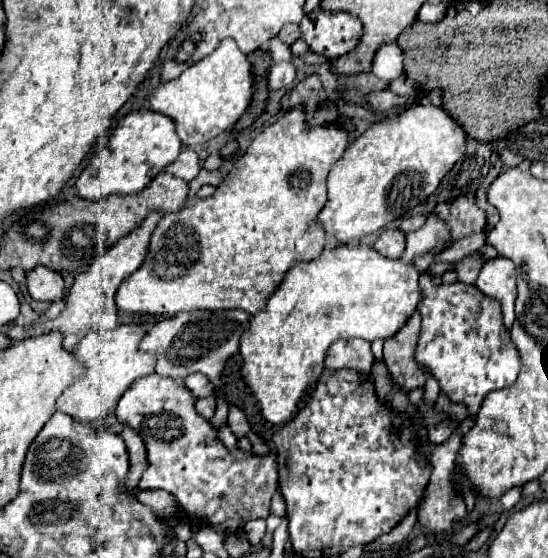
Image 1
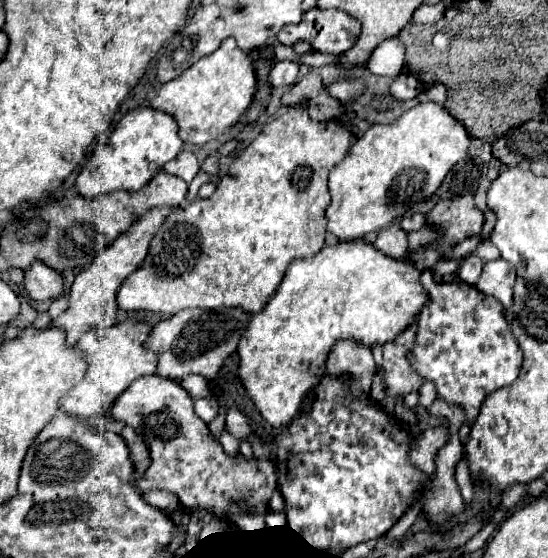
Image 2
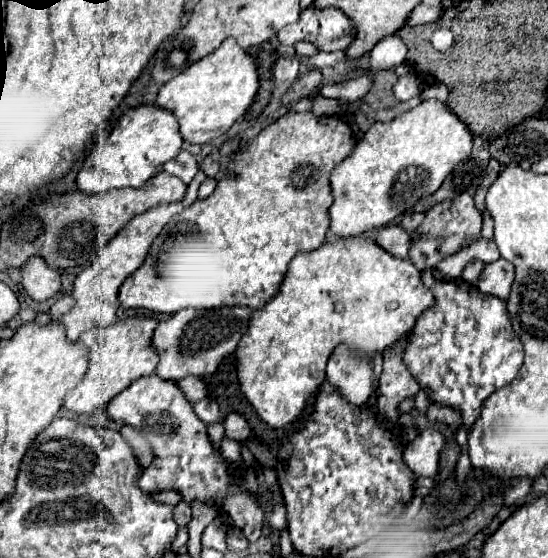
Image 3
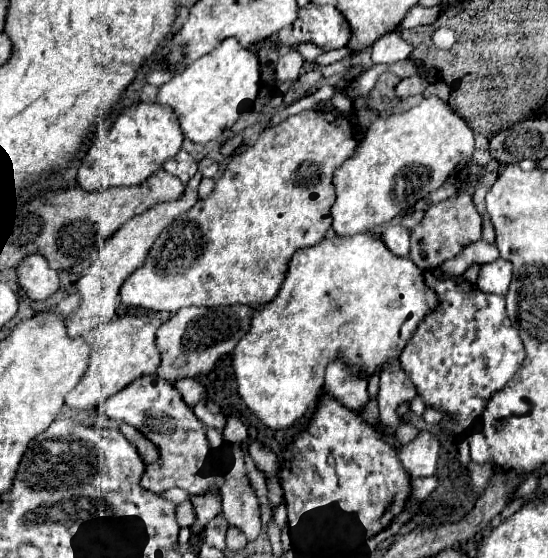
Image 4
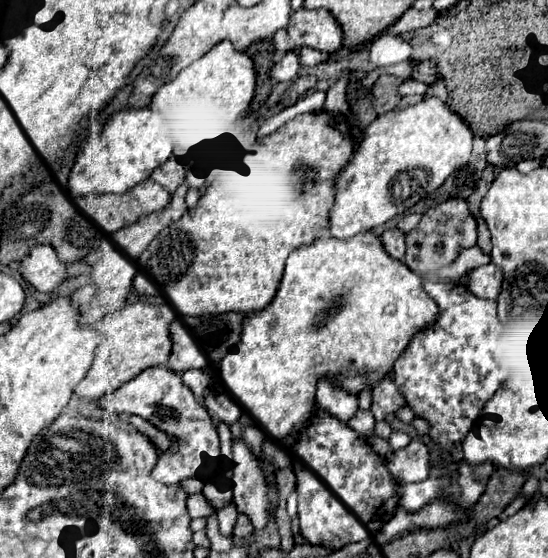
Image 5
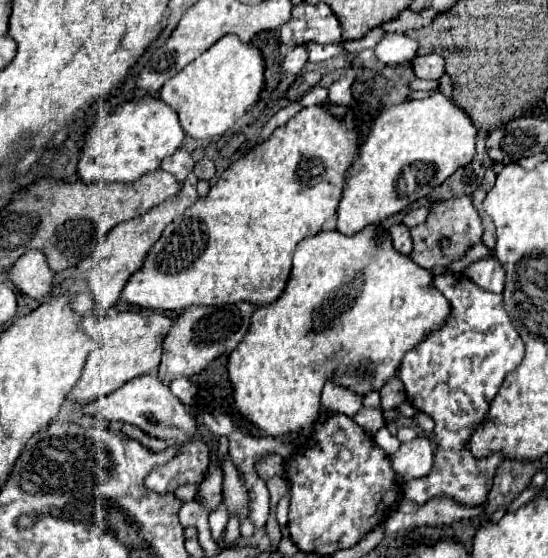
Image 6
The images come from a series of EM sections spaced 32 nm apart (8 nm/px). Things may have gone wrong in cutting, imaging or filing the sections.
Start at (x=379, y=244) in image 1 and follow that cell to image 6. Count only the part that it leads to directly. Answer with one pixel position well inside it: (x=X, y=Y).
(x=404, y=244)

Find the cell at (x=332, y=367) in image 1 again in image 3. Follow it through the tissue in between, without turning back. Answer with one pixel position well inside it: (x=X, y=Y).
(x=351, y=376)

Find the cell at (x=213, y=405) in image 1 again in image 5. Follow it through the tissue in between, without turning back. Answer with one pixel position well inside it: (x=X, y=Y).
(x=221, y=407)

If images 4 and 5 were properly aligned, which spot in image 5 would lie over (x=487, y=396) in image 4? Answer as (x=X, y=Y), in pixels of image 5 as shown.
(x=480, y=402)

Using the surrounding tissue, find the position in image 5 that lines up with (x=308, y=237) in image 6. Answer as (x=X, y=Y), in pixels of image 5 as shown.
(x=302, y=242)

